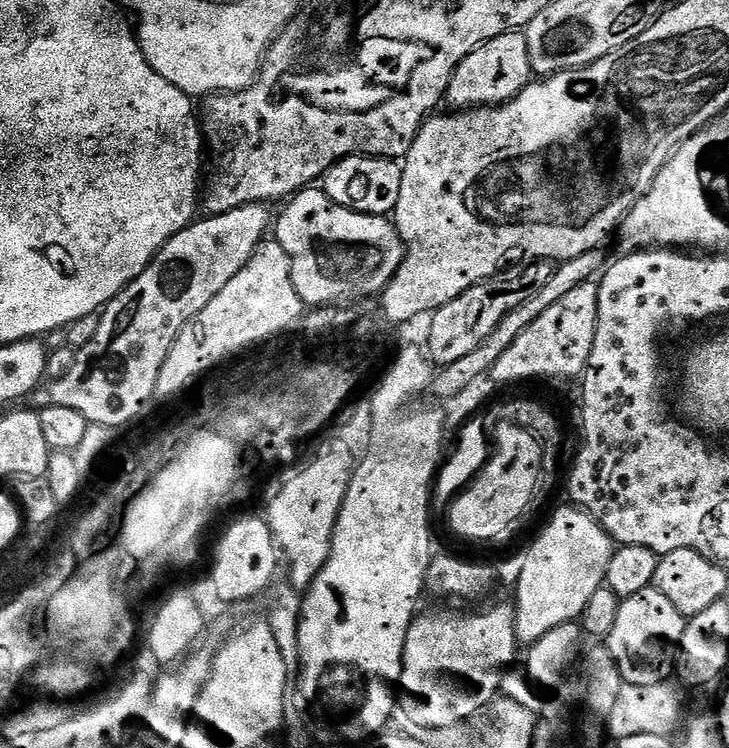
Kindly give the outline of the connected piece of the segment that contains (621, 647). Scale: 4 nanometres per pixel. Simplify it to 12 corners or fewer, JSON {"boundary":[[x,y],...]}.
{"boundary":[[654,586],[623,597],[606,637],[621,681],[665,683],[686,617]]}

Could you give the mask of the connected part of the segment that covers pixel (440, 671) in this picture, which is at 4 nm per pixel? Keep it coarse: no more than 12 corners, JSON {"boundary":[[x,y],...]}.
{"boundary":[[516,610],[424,612],[398,688],[418,726],[471,721],[516,656]]}

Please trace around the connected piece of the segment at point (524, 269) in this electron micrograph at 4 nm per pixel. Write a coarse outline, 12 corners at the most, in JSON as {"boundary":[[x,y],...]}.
{"boundary":[[551,260],[512,262],[431,313],[427,355],[466,358],[550,282]]}

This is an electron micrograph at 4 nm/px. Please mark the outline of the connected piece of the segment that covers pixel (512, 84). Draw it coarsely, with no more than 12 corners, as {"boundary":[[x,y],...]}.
{"boundary":[[523,31],[480,44],[452,72],[446,104],[513,100],[533,79]]}

